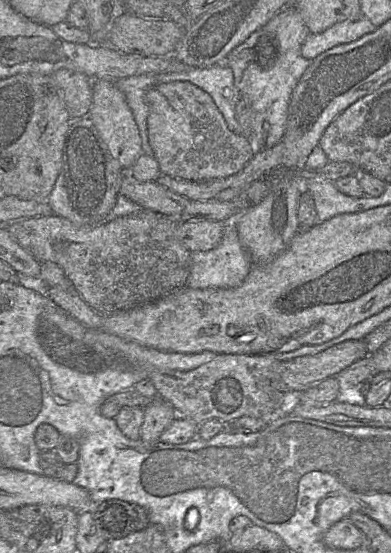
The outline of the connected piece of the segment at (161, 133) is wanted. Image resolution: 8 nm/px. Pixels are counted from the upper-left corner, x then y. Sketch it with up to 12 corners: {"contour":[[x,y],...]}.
{"contour":[[187,81],[146,93],[161,174],[225,178],[256,152]]}

